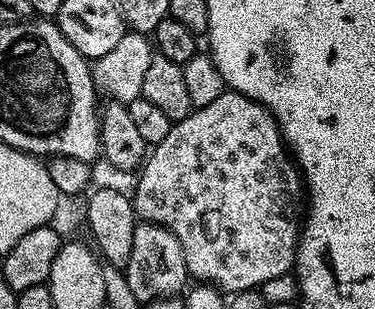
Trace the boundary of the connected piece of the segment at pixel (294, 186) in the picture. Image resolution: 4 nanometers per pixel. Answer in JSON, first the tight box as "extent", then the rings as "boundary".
{"extent":[131,90,303,293],"boundary":[[[225,90],[219,97],[215,97],[215,101],[211,101],[211,105],[203,105],[190,111],[187,117],[176,120],[167,137],[163,137],[163,141],[156,143],[148,152],[137,177],[137,188],[131,191],[131,198],[138,220],[158,223],[171,233],[175,233],[179,245],[183,245],[185,264],[194,280],[211,283],[225,293],[236,293],[260,289],[271,278],[280,277],[294,270],[297,262],[299,216],[303,211],[303,176],[286,148],[275,117],[263,104],[256,103],[251,97],[238,91]]]}

